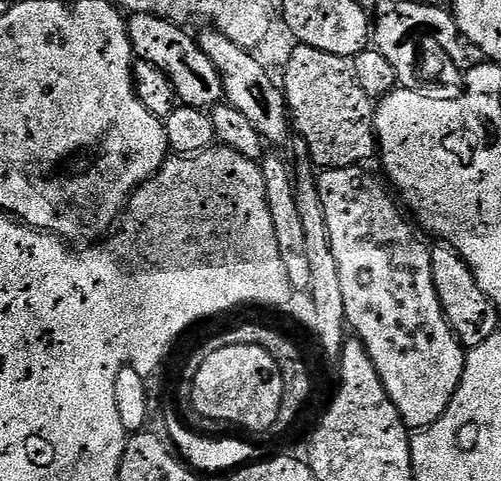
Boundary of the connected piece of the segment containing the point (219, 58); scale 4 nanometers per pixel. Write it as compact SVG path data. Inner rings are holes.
M213 28L203 29L203 34L197 35L199 47L205 56L216 66L222 81L222 93L225 101L236 112L242 113L250 121L252 128L260 132L263 143L284 147L292 138L292 119L286 105L286 95L283 87L273 82L271 71L265 70L256 64L251 51L240 48L218 30Z

